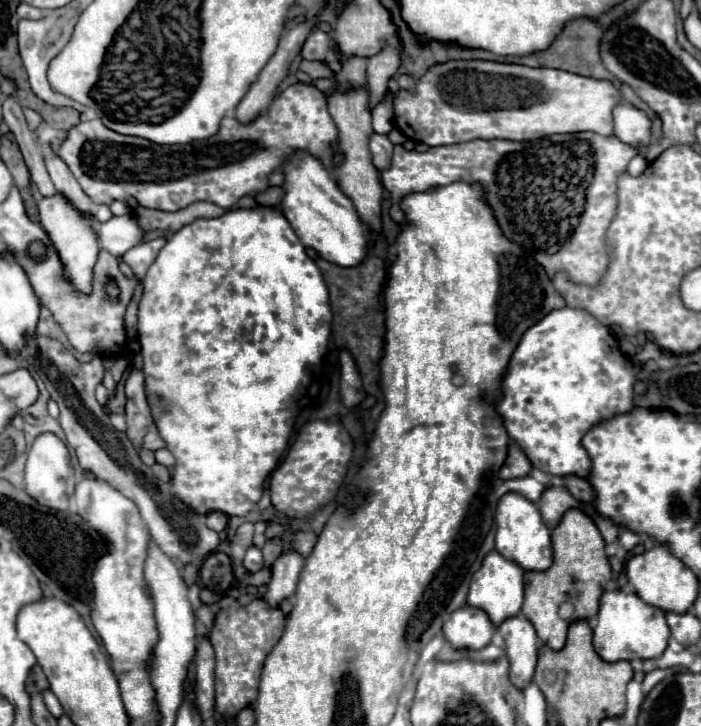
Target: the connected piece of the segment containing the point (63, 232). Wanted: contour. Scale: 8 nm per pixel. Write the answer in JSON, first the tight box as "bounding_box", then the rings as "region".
{"bounding_box":[38,194,100,294],"region":[[[62,194],[42,198],[38,202],[38,210],[40,210],[40,222],[44,230],[50,234],[50,240],[54,242],[54,248],[58,250],[60,260],[64,264],[64,276],[70,278],[80,292],[88,294],[92,288],[92,268],[100,252],[100,242],[96,234],[98,220],[92,214],[78,214],[78,210],[74,210],[74,206],[70,206],[70,202],[62,198]]]}

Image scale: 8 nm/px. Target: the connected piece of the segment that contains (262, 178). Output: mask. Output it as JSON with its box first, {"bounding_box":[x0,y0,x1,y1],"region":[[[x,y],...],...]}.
{"bounding_box":[60,82,340,212],"region":[[[302,82],[282,90],[268,112],[254,122],[240,124],[236,118],[222,118],[222,126],[214,138],[186,146],[158,146],[146,138],[124,136],[102,126],[102,120],[98,118],[82,122],[68,132],[68,138],[60,146],[60,158],[96,204],[110,204],[134,196],[138,204],[146,208],[176,212],[194,200],[232,208],[238,198],[266,190],[268,174],[274,168],[280,168],[286,156],[298,148],[318,156],[326,166],[340,160],[340,156],[328,156],[328,98],[316,86]]]}

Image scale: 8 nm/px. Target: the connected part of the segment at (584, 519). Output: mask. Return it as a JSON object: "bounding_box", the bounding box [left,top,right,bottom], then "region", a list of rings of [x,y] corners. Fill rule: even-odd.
{"bounding_box":[522,510,612,650],"region":[[[568,510],[560,524],[552,530],[554,564],[546,572],[526,572],[524,574],[524,606],[522,616],[532,622],[542,644],[552,650],[562,650],[566,644],[568,626],[574,620],[590,620],[598,612],[598,600],[604,592],[606,582],[612,578],[608,558],[604,554],[604,540],[596,524],[580,510]],[[570,602],[574,606],[574,616],[570,620],[560,618],[560,604]]]}

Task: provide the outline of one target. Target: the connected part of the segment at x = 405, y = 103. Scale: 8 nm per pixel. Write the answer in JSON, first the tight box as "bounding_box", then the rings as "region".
{"bounding_box":[392,60,622,146],"region":[[[450,60],[434,64],[416,88],[392,96],[394,122],[402,134],[428,146],[468,140],[536,140],[564,132],[596,132],[610,136],[612,108],[622,102],[608,80],[594,80],[566,70],[530,68],[490,60]]]}

